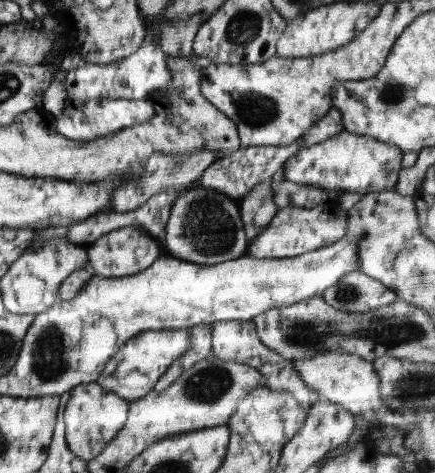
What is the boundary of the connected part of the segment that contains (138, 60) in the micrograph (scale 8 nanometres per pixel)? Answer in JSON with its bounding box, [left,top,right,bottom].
[65,40,172,101]

